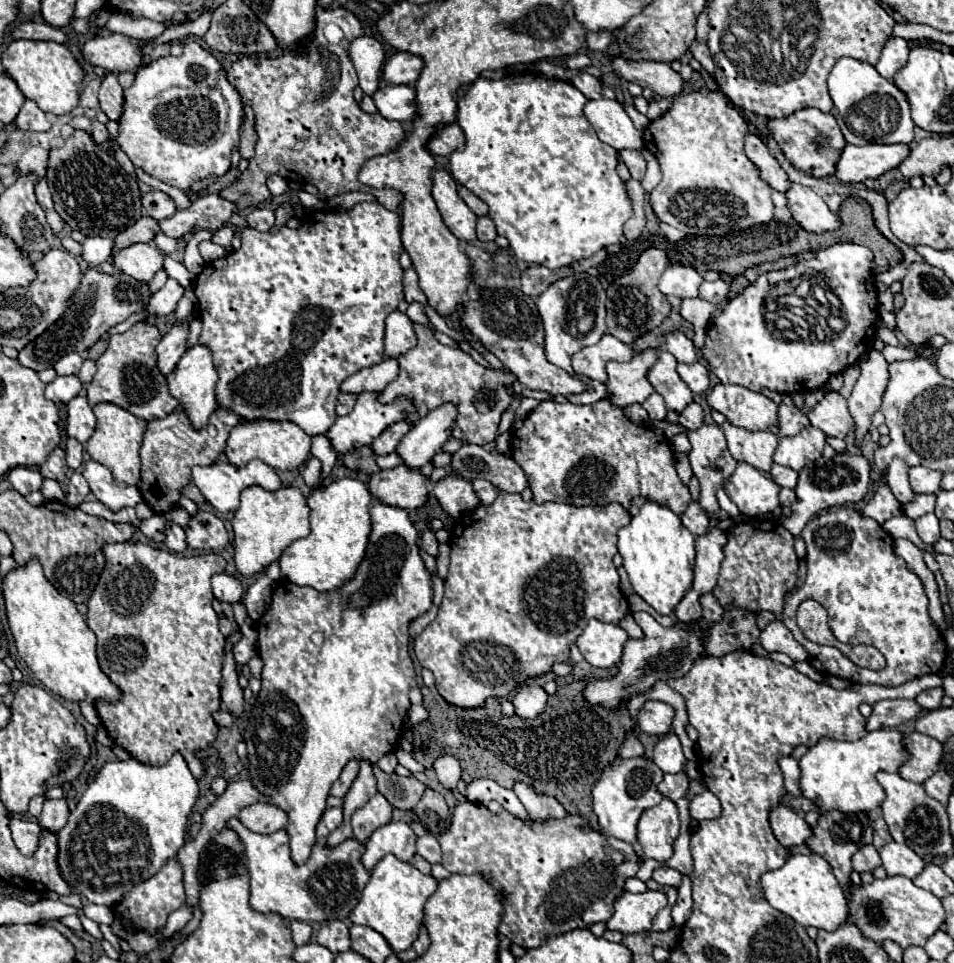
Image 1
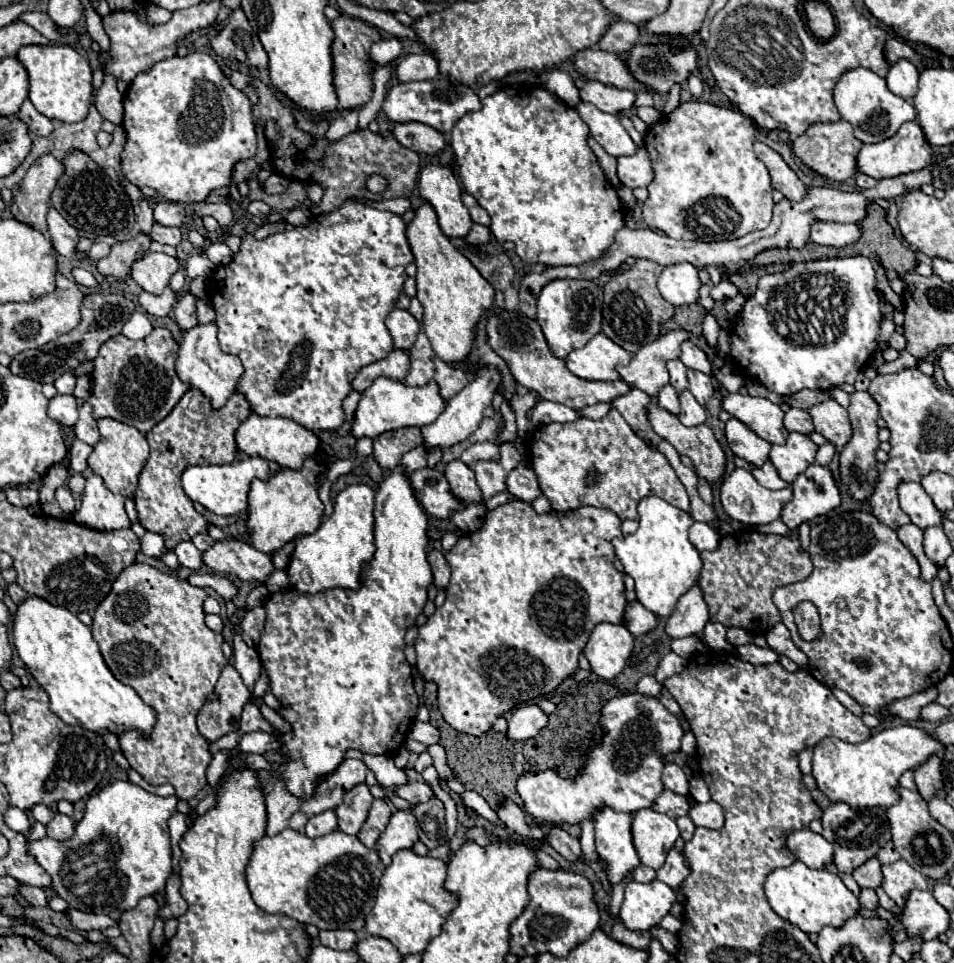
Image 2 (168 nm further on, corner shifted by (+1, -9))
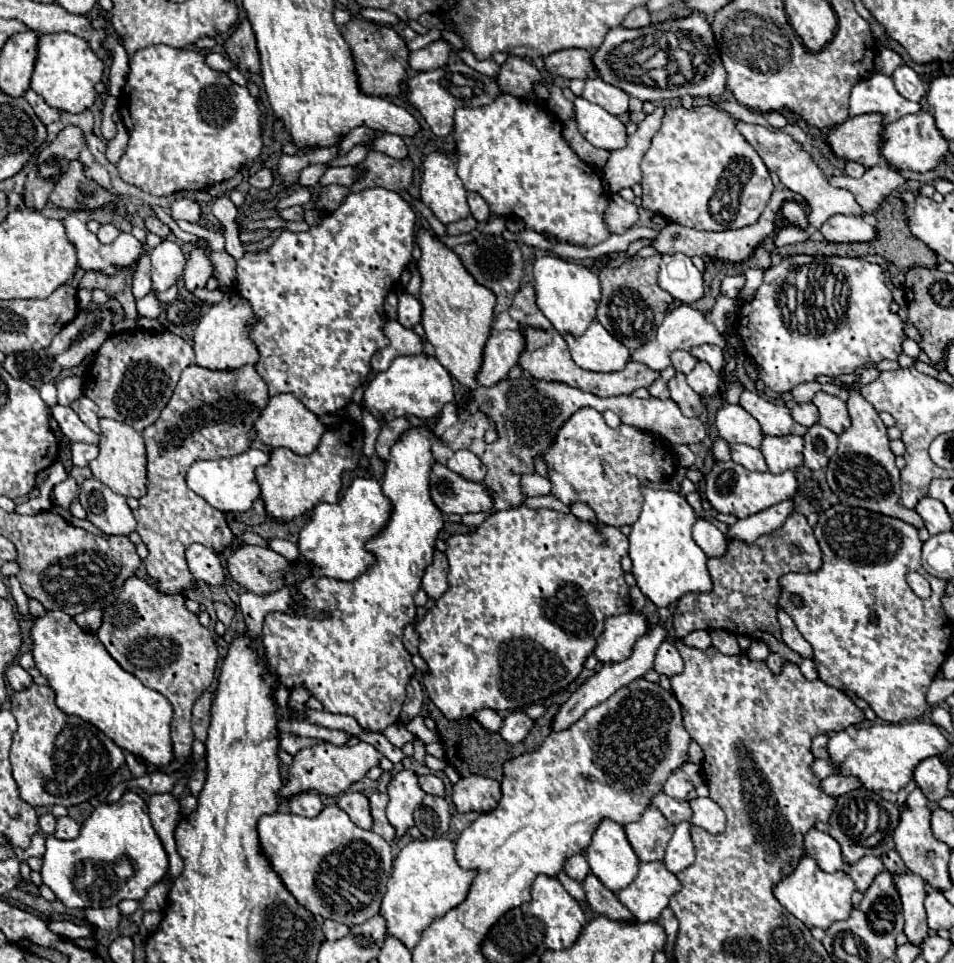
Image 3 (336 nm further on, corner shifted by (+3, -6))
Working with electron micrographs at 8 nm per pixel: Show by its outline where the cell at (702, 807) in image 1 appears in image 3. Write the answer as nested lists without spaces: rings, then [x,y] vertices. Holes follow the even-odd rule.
[[[694,798],[690,800],[690,808],[694,812],[690,820],[694,826],[700,826],[710,834],[720,834],[724,830],[726,816],[712,798]]]

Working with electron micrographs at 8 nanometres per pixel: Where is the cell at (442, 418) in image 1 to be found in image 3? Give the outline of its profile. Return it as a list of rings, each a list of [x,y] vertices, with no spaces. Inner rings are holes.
[[[520,328],[492,332],[484,348],[484,364],[478,372],[480,384],[490,386],[498,380],[504,380],[508,376],[508,370],[518,362],[524,346],[524,332]]]

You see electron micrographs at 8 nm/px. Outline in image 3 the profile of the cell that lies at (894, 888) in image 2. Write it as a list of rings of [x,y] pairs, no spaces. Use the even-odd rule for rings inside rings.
[[[916,873],[894,874],[896,888],[902,898],[902,910],[904,910],[904,934],[910,944],[920,946],[928,938],[928,924],[926,924],[926,912],[924,912],[924,896],[926,896],[926,884]]]

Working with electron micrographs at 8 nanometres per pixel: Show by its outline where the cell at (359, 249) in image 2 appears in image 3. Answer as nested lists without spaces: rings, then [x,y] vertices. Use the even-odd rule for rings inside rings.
[[[368,188],[368,190],[362,190],[358,194],[350,194],[338,210],[334,210],[330,216],[324,218],[324,222],[320,226],[312,226],[308,232],[288,232],[288,230],[284,230],[278,236],[278,240],[266,252],[256,252],[256,254],[246,252],[244,258],[238,260],[238,268],[236,268],[238,270],[238,294],[242,298],[250,300],[250,304],[254,308],[254,314],[260,316],[260,322],[256,322],[250,336],[258,344],[260,360],[258,360],[256,368],[268,384],[270,396],[276,396],[276,394],[282,394],[282,392],[292,392],[294,396],[298,396],[298,400],[302,400],[302,404],[306,404],[318,416],[326,416],[334,410],[340,410],[340,408],[346,406],[346,402],[352,400],[354,390],[366,380],[366,376],[372,370],[370,368],[370,358],[374,356],[376,350],[382,350],[388,344],[388,340],[382,332],[382,324],[386,320],[386,316],[384,316],[384,298],[396,286],[396,282],[400,280],[400,274],[406,270],[408,262],[412,260],[414,232],[416,232],[416,214],[414,214],[412,206],[398,192],[392,192],[392,190],[386,190],[386,188]]]

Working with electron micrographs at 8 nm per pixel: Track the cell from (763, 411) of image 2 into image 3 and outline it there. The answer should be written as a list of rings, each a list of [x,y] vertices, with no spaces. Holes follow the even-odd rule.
[[[750,390],[742,392],[740,404],[758,420],[758,424],[762,426],[762,432],[768,436],[786,436],[786,434],[804,436],[808,432],[802,424],[794,422],[790,408],[786,404],[770,402]]]

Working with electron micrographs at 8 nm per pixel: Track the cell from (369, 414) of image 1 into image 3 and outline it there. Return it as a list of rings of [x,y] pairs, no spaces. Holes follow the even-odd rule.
[[[414,354],[414,356],[398,356],[386,372],[378,372],[368,390],[364,392],[364,404],[372,412],[372,416],[380,422],[394,420],[398,416],[418,416],[422,420],[438,416],[442,406],[454,400],[454,386],[450,372],[436,360],[432,354]]]

